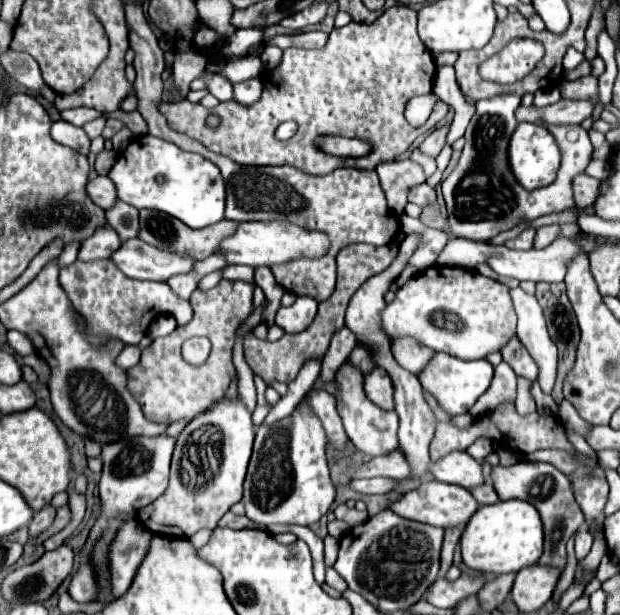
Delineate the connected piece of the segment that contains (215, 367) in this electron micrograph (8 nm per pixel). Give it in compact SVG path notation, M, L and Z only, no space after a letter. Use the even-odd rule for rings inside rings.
M220 280L210 290L194 290L190 304L194 308L194 318L186 326L178 326L170 336L156 338L148 348L142 350L142 360L138 366L130 368L128 388L130 394L142 406L142 412L152 422L176 422L180 418L192 420L196 414L206 410L210 404L220 400L228 384L236 378L232 364L232 348L236 342L238 328L254 312L252 304L254 286L241 280ZM192 336L206 336L212 342L212 356L202 366L192 366L184 362L180 346Z

